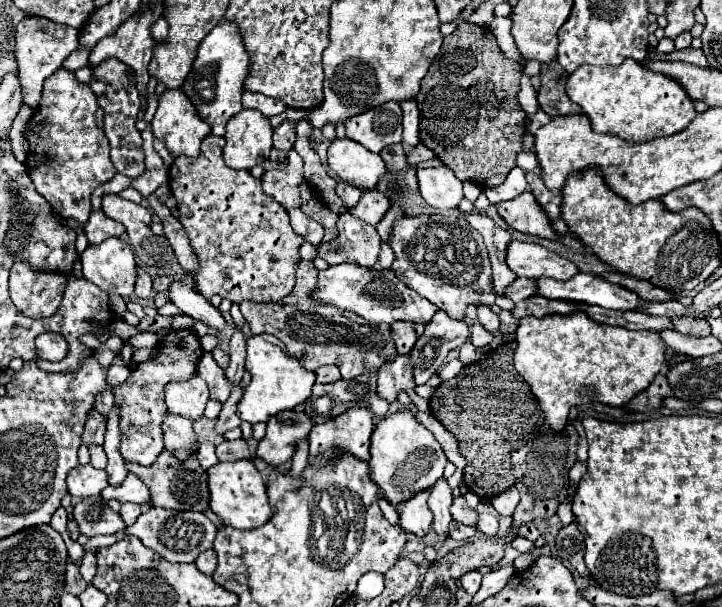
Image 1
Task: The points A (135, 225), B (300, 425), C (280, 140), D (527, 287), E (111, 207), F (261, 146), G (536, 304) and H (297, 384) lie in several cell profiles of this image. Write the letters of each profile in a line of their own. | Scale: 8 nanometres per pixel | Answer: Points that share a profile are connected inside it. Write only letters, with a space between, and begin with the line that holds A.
A E
B
C
D
F
G
H

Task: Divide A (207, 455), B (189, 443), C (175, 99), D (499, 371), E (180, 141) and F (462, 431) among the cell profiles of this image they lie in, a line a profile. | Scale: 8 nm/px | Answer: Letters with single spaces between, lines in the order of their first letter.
A
B
C E
D F

